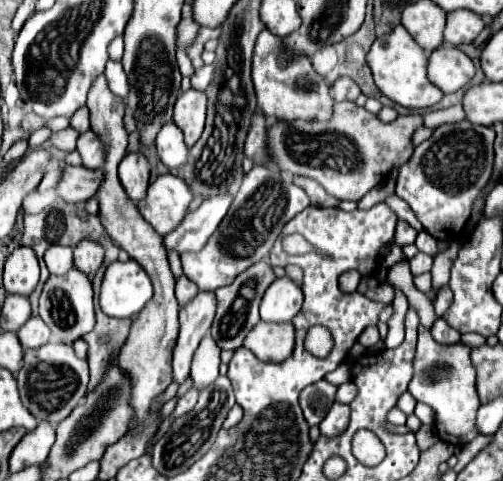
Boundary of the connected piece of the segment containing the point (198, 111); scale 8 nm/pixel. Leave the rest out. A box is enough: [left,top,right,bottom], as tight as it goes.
[173,89,207,147]

